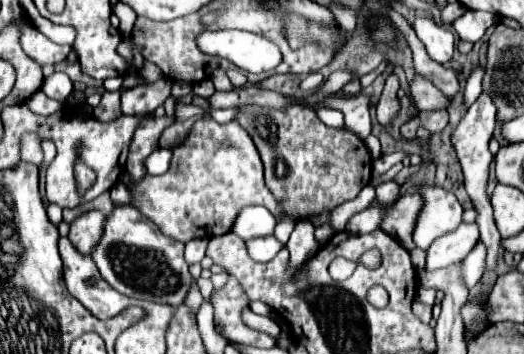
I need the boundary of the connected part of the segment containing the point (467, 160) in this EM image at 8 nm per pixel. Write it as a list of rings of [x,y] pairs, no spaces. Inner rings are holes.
[[[481,91],[477,101],[467,109],[467,113],[461,119],[459,127],[451,135],[451,141],[453,141],[455,151],[457,151],[457,157],[459,157],[461,167],[463,167],[467,193],[469,193],[475,209],[479,211],[477,223],[479,223],[479,231],[481,231],[481,241],[487,247],[487,271],[495,271],[497,259],[499,259],[499,253],[501,253],[501,235],[499,235],[495,219],[493,219],[493,209],[491,209],[491,203],[489,203],[489,195],[485,193],[487,175],[489,175],[489,163],[493,159],[493,155],[489,151],[489,139],[491,139],[491,135],[495,131],[495,113],[497,113],[497,107],[495,107],[491,95],[487,91]]]

